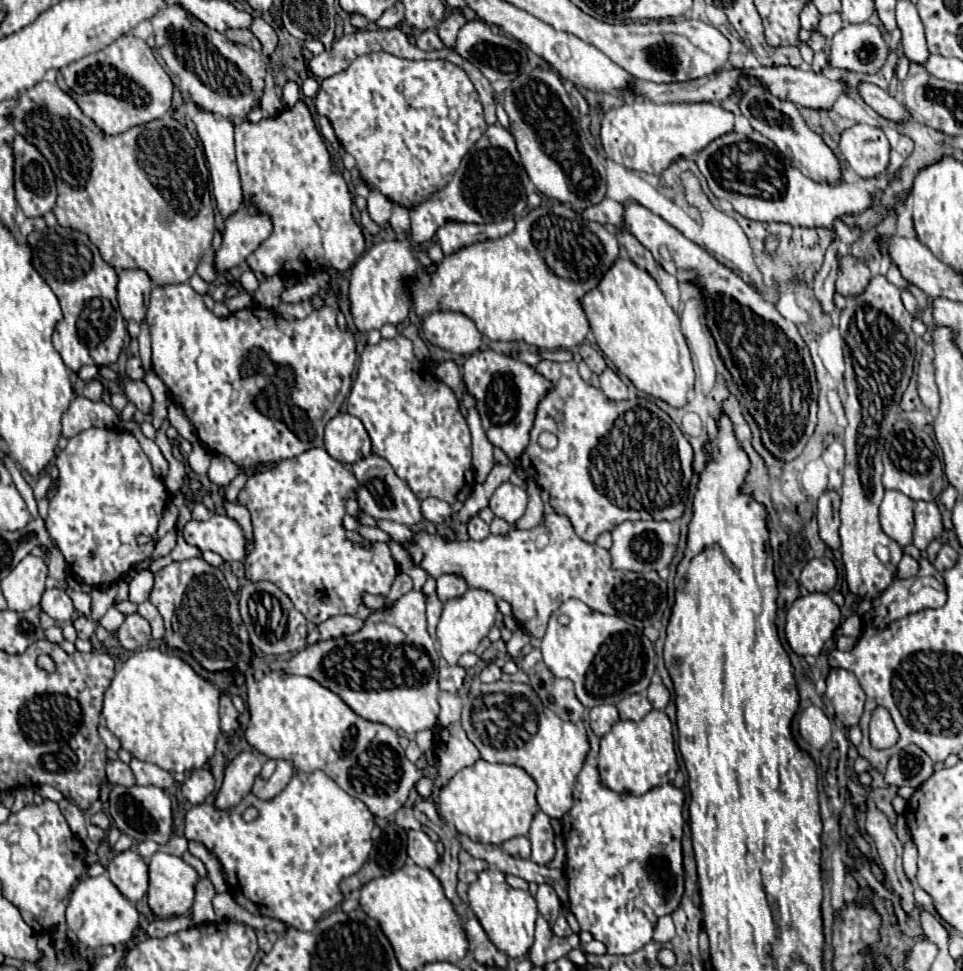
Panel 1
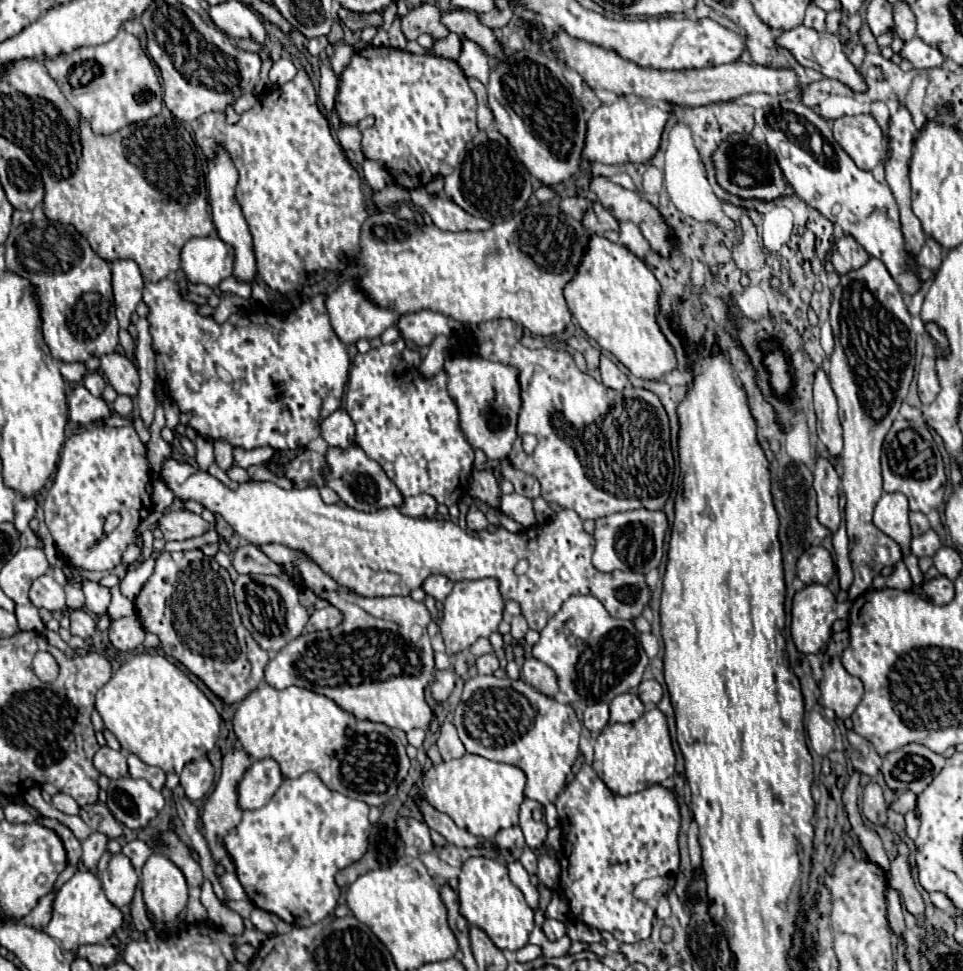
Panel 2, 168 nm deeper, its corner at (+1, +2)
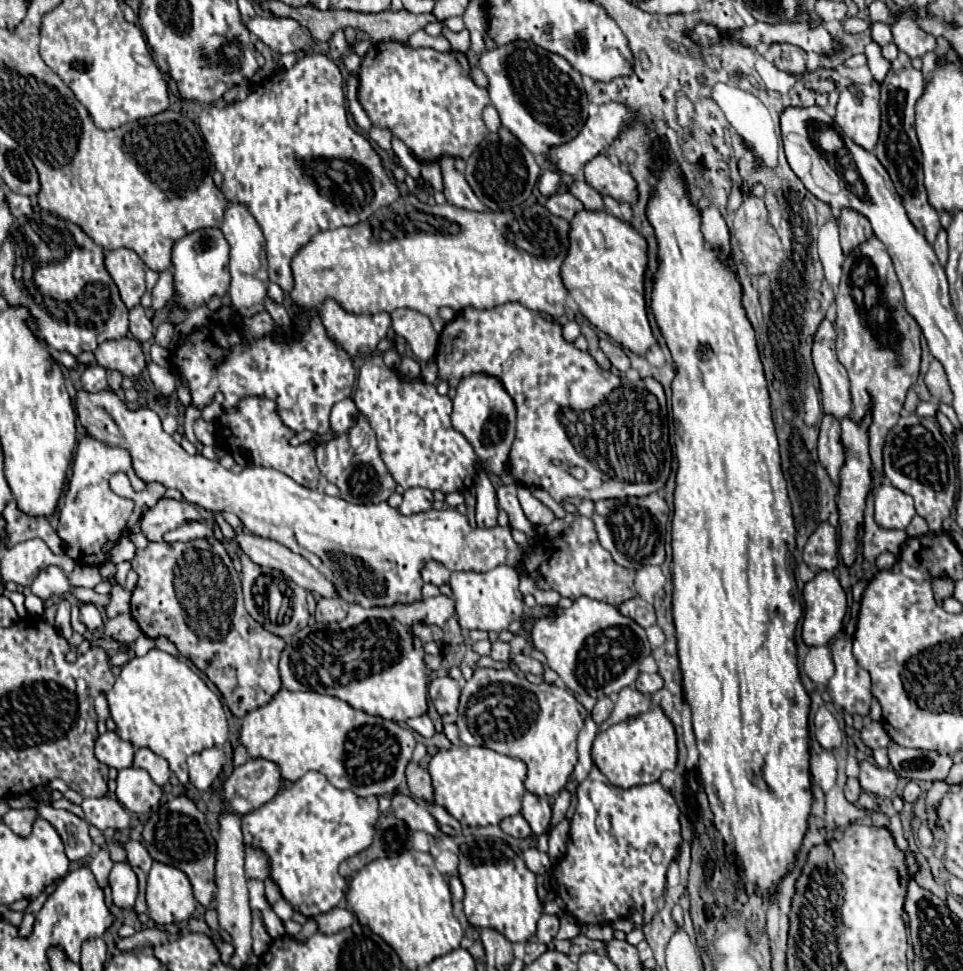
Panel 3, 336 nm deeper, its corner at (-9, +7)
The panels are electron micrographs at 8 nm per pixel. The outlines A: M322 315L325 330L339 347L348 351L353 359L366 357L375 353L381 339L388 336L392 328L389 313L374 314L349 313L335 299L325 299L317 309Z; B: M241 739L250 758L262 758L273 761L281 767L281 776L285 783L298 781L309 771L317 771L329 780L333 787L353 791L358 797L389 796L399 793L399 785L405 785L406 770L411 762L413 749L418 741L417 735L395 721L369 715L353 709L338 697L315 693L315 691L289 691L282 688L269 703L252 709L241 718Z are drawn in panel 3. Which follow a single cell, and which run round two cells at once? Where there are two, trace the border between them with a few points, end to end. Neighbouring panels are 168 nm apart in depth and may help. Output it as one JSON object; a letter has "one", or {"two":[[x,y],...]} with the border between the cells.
{"A":"one","B":"one"}

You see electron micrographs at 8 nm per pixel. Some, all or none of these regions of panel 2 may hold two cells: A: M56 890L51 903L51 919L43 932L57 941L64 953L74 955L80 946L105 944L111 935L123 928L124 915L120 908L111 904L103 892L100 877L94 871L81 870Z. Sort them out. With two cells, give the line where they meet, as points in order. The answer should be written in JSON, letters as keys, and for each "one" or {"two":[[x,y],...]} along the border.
{"A":"one"}

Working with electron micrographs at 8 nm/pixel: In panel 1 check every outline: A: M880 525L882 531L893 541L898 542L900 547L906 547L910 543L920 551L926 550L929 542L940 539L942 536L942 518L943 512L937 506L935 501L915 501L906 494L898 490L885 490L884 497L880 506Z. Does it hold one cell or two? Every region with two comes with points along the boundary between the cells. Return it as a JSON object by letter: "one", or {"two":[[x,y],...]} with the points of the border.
{"A":{"two":[[915,501],[913,507],[913,542]]}}

